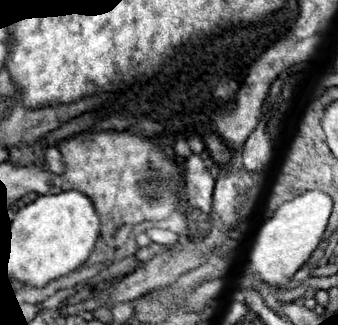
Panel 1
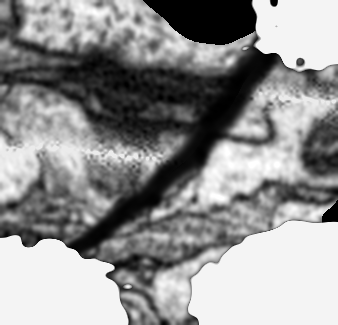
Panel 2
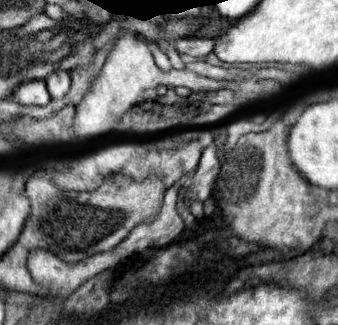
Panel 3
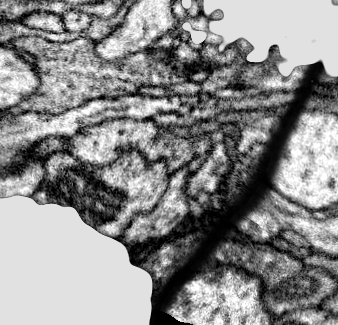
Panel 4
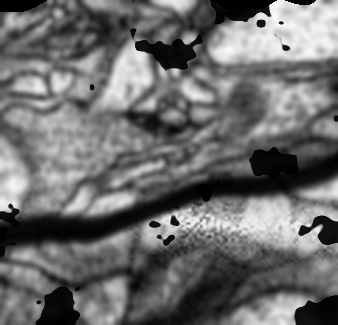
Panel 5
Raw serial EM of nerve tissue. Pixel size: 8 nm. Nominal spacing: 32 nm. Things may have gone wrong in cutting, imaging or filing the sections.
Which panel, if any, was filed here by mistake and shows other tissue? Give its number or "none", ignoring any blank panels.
none

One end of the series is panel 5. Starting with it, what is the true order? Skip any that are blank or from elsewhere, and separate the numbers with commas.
5, 4, 3, 2, 1

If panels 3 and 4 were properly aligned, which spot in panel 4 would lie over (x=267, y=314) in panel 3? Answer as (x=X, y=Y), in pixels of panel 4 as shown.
(x=235, y=294)

